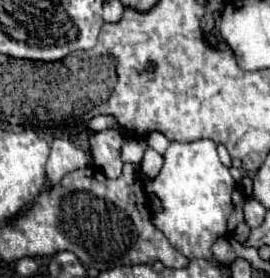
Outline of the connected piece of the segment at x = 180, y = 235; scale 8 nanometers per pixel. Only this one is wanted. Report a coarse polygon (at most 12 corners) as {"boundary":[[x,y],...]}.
{"boundary":[[211,139],[171,143],[145,191],[187,259],[243,221]]}

